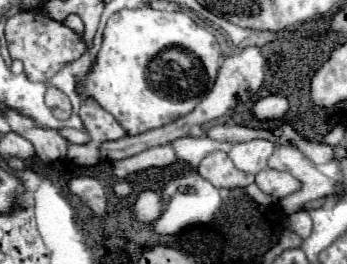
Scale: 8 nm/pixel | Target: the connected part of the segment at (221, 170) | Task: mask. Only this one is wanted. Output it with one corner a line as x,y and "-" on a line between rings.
214,151
206,155
198,165
198,173
200,177
208,179
214,187
236,189
254,183
254,175
238,171
224,151

